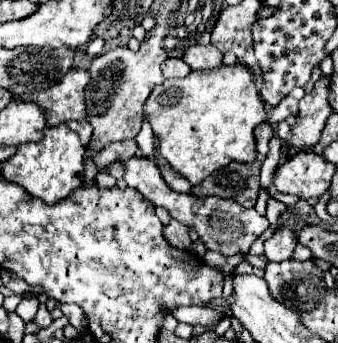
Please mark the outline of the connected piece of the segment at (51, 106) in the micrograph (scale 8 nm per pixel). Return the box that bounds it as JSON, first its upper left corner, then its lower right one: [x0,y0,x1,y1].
[26,69,90,125]

